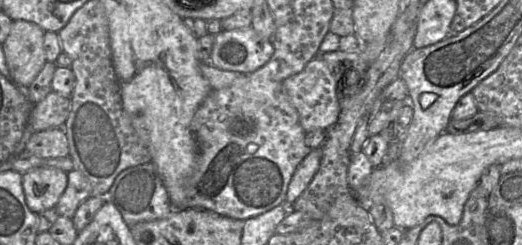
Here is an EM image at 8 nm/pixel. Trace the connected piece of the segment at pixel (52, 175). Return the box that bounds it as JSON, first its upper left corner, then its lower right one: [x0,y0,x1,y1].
[22,166,68,214]

